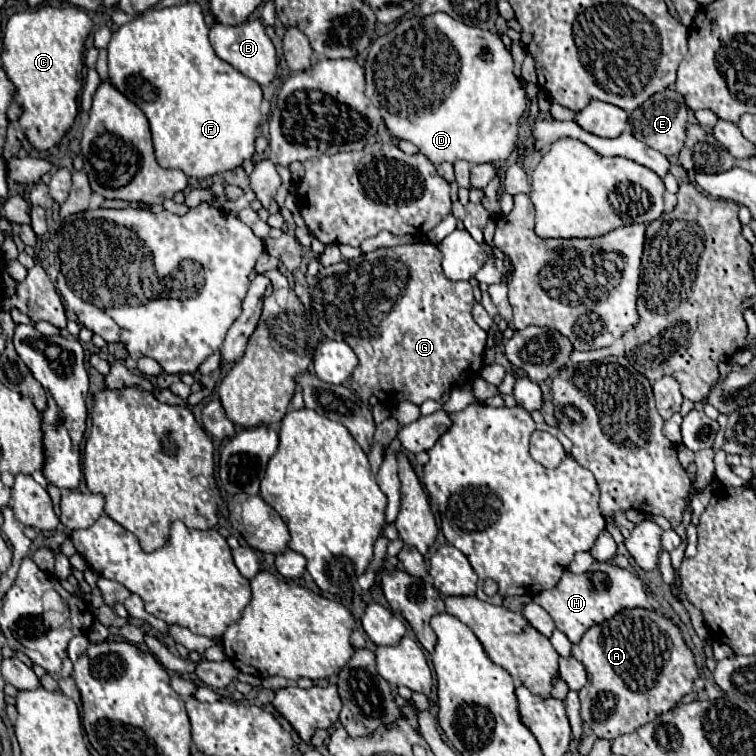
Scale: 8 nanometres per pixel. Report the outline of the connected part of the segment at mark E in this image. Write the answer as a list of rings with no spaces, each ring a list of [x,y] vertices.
[[[667,87],[665,91],[655,93],[653,97],[649,97],[641,107],[631,111],[629,121],[633,125],[633,135],[639,141],[645,141],[649,147],[657,149],[659,153],[663,153],[665,157],[677,155],[681,151],[683,143],[685,143],[687,105],[685,105],[685,99],[673,87]]]

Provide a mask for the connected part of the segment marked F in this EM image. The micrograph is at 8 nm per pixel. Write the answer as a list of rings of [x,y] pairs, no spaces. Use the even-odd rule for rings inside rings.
[[[191,1],[181,7],[149,9],[141,17],[121,25],[109,41],[109,81],[131,103],[135,103],[149,119],[157,163],[165,169],[181,169],[195,179],[213,177],[217,173],[239,167],[255,153],[255,137],[261,123],[259,105],[263,101],[261,87],[239,73],[235,67],[219,59],[209,43],[209,27],[205,25],[199,3]]]

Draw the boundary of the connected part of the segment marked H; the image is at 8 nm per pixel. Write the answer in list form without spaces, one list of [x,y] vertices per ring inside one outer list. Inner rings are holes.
[[[595,561],[591,569],[583,575],[565,571],[557,587],[539,593],[537,597],[533,597],[533,601],[539,603],[553,617],[557,629],[563,631],[571,643],[579,643],[579,639],[589,627],[615,617],[623,609],[633,609],[633,607],[653,609],[649,605],[643,581],[635,573],[631,573],[629,569],[621,569],[613,563],[599,563],[599,561]]]

